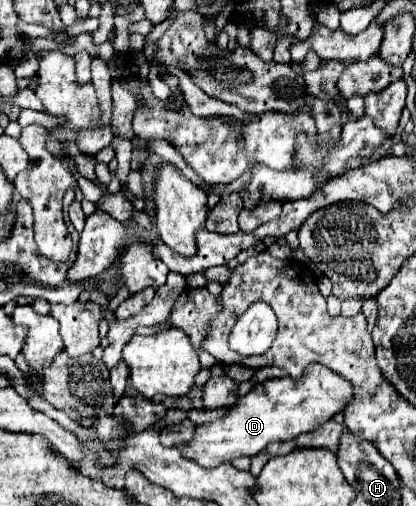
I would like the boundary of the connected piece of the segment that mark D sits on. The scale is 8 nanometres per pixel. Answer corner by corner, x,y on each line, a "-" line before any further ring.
310,364
304,370
302,378
298,378
298,380
284,376
284,378
272,378
272,380
266,380
266,382
254,386
246,396
242,396
228,410
228,414
222,420
198,426
196,436
190,442
180,444
180,448
182,448
186,458
192,458
198,464
210,466
210,468
214,468
222,462
228,462
232,458
238,458
238,456
254,456
262,448
266,448
270,442
288,442
288,440
294,440
298,434
310,432
310,430
326,424
334,414
344,410
346,402
350,402
352,396
354,396
354,384
352,382
342,380
340,374
334,374
334,372
320,374
320,364

